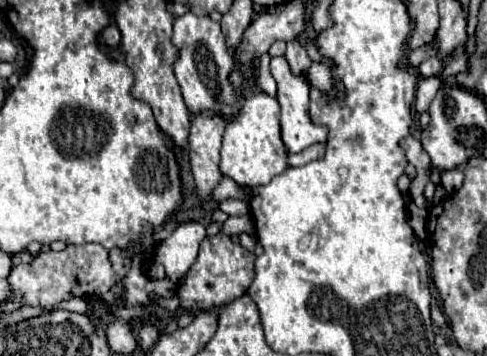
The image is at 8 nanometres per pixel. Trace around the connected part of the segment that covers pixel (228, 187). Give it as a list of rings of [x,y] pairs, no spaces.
[[[222,179],[220,185],[214,189],[214,197],[248,197],[246,187],[238,185],[234,179]]]

